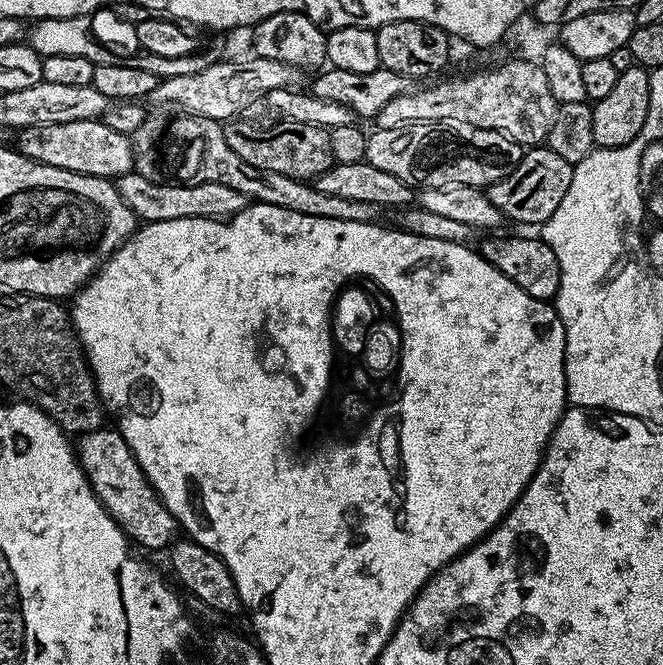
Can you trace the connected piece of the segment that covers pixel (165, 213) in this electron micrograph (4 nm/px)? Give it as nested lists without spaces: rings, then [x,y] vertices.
[[[130,171],[115,177],[114,183],[122,202],[132,215],[141,221],[173,220],[174,218],[194,218],[195,216],[219,217],[221,214],[241,212],[246,207],[246,197],[238,190],[232,190],[218,182],[202,182],[201,184],[159,184],[150,178],[142,178],[142,174]]]

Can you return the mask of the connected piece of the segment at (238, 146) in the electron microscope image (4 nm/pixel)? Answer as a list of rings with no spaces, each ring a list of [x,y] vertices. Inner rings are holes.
[[[255,122],[236,123],[229,123],[223,129],[225,140],[234,153],[260,172],[277,171],[292,179],[312,182],[334,163],[332,133],[329,129],[306,122],[280,122],[267,126]]]

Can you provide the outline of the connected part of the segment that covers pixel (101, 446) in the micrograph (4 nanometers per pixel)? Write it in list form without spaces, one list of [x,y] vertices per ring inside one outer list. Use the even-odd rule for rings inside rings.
[[[101,426],[94,432],[83,433],[77,440],[80,441],[74,444],[76,459],[80,461],[80,469],[88,479],[92,493],[100,500],[100,505],[135,543],[137,540],[146,548],[171,549],[178,536],[177,522],[152,488],[142,466],[138,466],[138,458],[134,458],[119,430]]]

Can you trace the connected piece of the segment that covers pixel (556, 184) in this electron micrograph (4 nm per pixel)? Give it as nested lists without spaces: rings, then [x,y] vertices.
[[[532,146],[525,151],[514,171],[498,183],[488,185],[486,193],[490,202],[510,220],[542,226],[552,217],[554,210],[558,210],[562,198],[566,198],[573,167],[569,160],[562,158],[562,154],[554,154],[554,150],[546,146]]]

